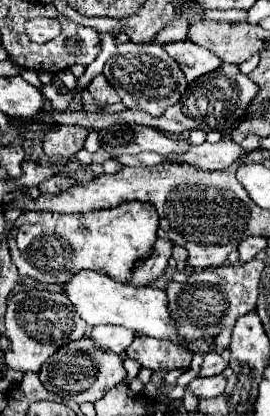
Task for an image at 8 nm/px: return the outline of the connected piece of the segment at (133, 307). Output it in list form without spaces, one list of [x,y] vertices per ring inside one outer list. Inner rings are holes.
[[[81,271],[73,281],[69,281],[65,287],[65,293],[73,301],[77,313],[89,323],[89,325],[121,325],[125,329],[133,329],[137,333],[145,333],[155,339],[173,341],[175,345],[185,347],[191,353],[213,353],[215,351],[215,337],[203,337],[203,339],[185,339],[177,333],[175,321],[171,319],[169,311],[169,299],[165,289],[159,289],[155,285],[145,287],[133,287],[123,285],[107,277],[105,273],[97,271]]]

